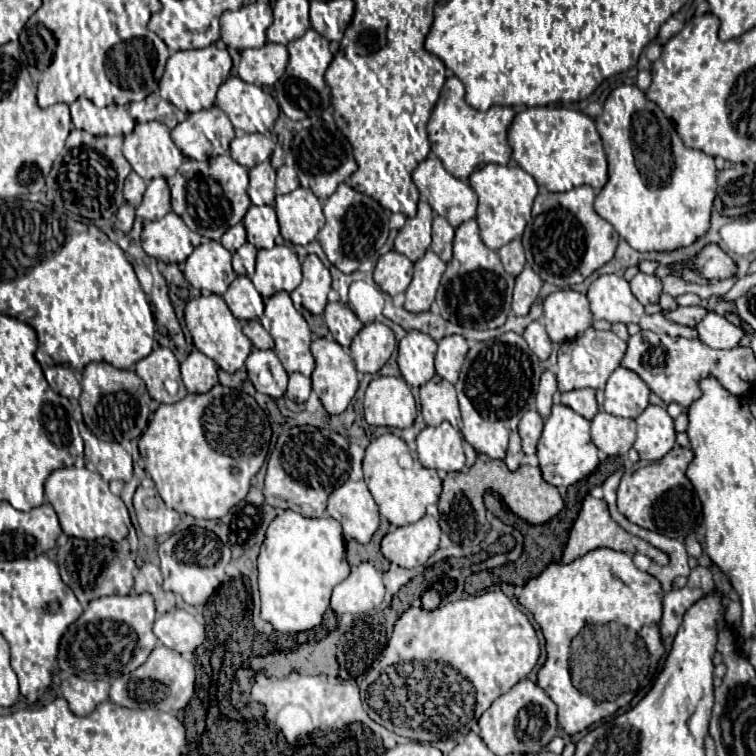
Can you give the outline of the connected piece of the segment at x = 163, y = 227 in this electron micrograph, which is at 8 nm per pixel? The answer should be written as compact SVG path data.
M168 212L160 220L146 222L142 230L144 252L166 264L186 262L200 240L202 236L198 232L192 232L174 212Z

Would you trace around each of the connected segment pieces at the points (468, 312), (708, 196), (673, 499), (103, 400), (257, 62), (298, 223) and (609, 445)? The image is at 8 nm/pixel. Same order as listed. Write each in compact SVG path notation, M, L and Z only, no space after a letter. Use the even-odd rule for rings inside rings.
M468 220L456 228L454 256L452 262L448 262L448 268L442 276L436 294L440 316L464 328L474 328L474 330L500 328L504 326L510 314L514 282L516 278L508 274L500 264L500 256L482 242L476 220Z
M638 86L616 88L604 104L604 114L596 118L596 126L604 142L610 174L606 186L596 196L596 212L638 252L672 252L700 240L710 228L710 210L718 188L714 156L686 148L674 124Z
M674 446L658 462L638 462L622 476L618 488L620 512L640 528L660 532L668 538L686 538L700 522L700 510L696 508L696 494L686 478L686 468L692 462L694 452L690 448Z
M90 362L82 372L80 408L84 424L104 442L122 442L138 438L148 426L150 396L134 370L118 370L106 362Z
M268 42L256 50L244 50L238 66L238 76L244 82L258 86L272 86L288 64L288 50L284 44Z
M306 188L276 196L276 214L282 238L292 244L306 246L316 240L316 234L324 226L322 204L314 192Z
M598 412L592 420L592 442L606 456L624 456L636 440L636 422L606 412Z

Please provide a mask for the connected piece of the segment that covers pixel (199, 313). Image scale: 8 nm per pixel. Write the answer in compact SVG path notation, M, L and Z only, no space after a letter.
M210 294L210 296L192 298L184 308L184 320L186 320L186 328L192 334L194 346L200 352L204 352L208 358L212 358L224 372L234 374L244 366L248 354L252 352L252 342L244 336L242 324L232 316L232 312L228 310L226 302L220 296Z

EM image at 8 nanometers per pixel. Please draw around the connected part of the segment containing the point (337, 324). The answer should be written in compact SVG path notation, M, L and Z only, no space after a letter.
M330 302L324 310L324 322L328 330L332 332L334 340L348 350L352 344L352 338L364 328L364 324L358 320L358 316L352 312L348 304L342 302Z

